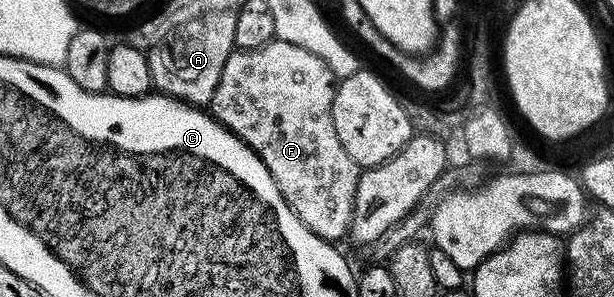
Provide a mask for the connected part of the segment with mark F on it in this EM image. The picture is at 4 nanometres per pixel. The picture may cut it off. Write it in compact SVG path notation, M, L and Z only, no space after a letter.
M281 39L262 45L258 49L233 50L232 56L222 65L222 77L218 77L216 90L212 92L211 114L227 131L233 131L270 169L282 197L294 209L294 213L318 237L340 241L349 234L354 213L354 193L358 189L361 168L342 149L338 133L334 129L332 106L338 80L332 70L310 49L287 43Z

